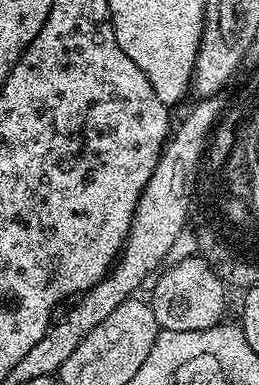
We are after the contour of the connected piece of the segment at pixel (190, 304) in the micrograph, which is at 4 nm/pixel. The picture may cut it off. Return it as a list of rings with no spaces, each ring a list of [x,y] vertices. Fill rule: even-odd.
[[[193,257],[181,261],[174,268],[165,268],[153,283],[154,292],[148,295],[148,302],[161,330],[194,332],[219,326],[223,322],[222,310],[226,307],[228,287],[221,274],[205,259]]]

